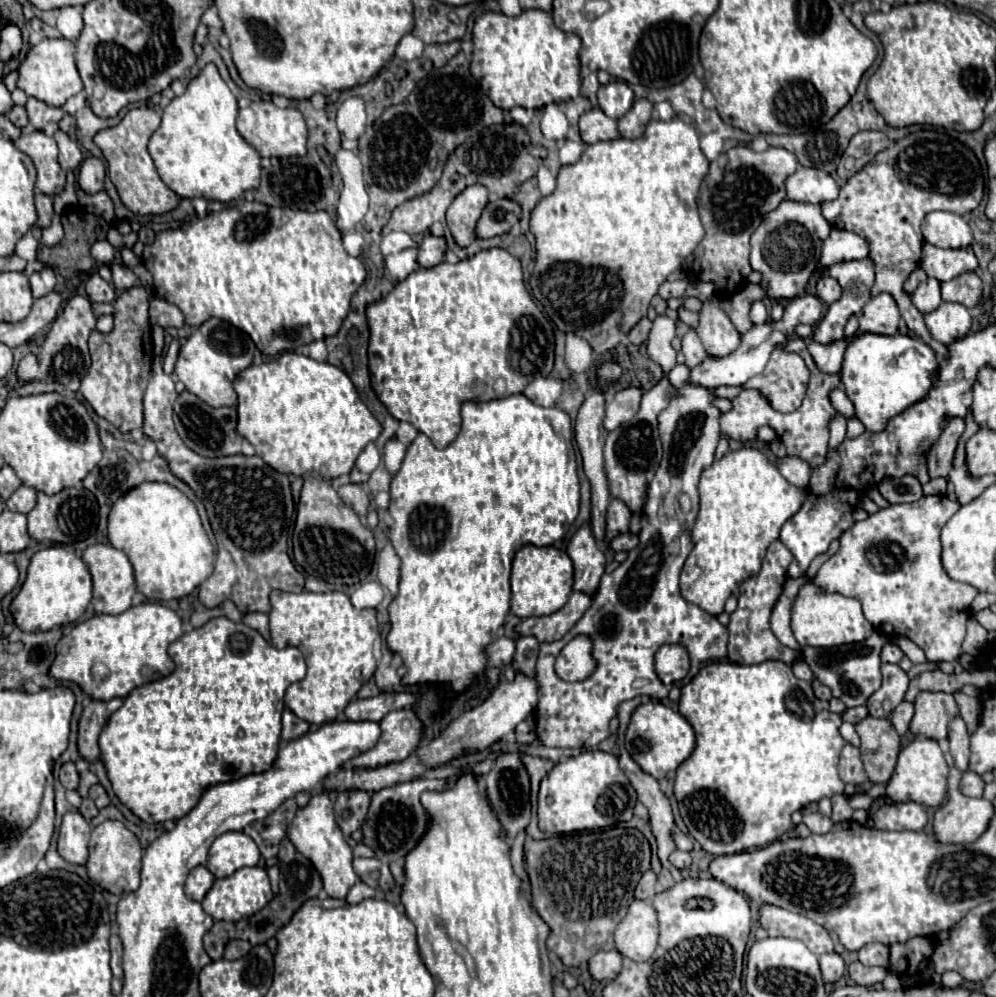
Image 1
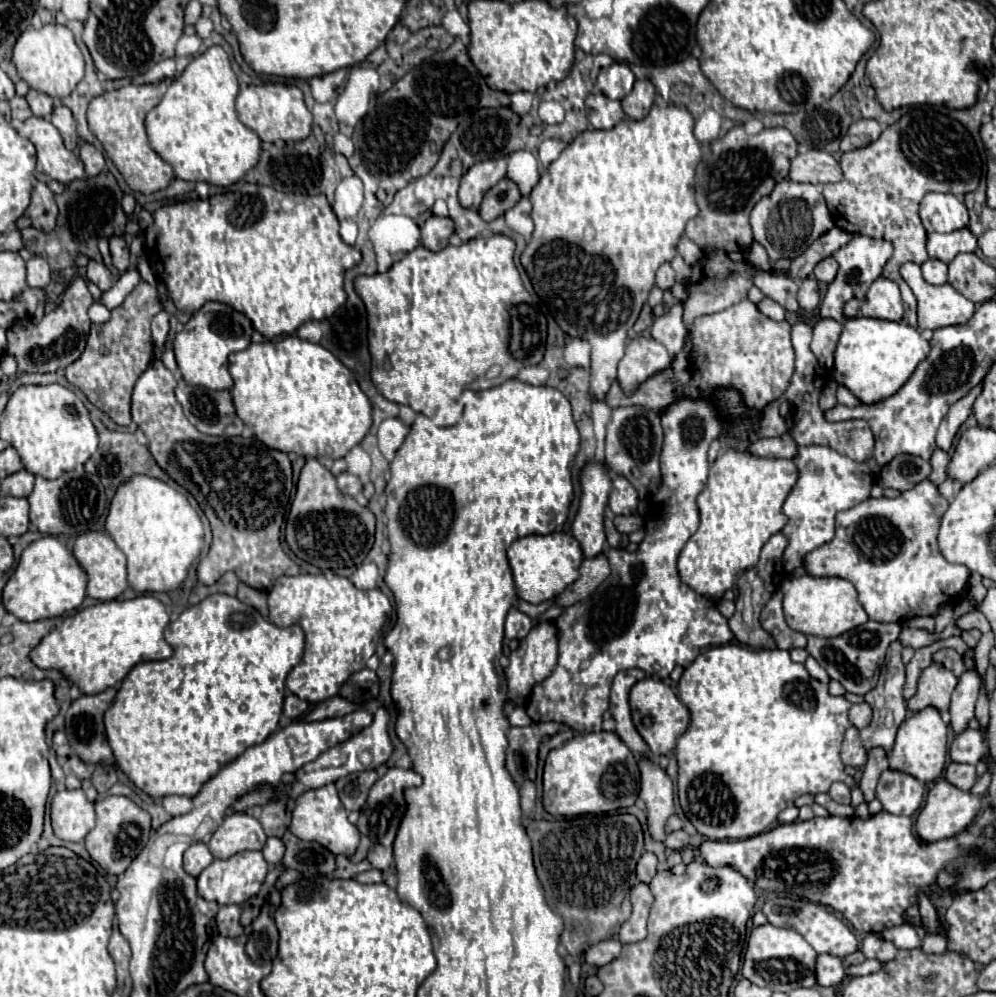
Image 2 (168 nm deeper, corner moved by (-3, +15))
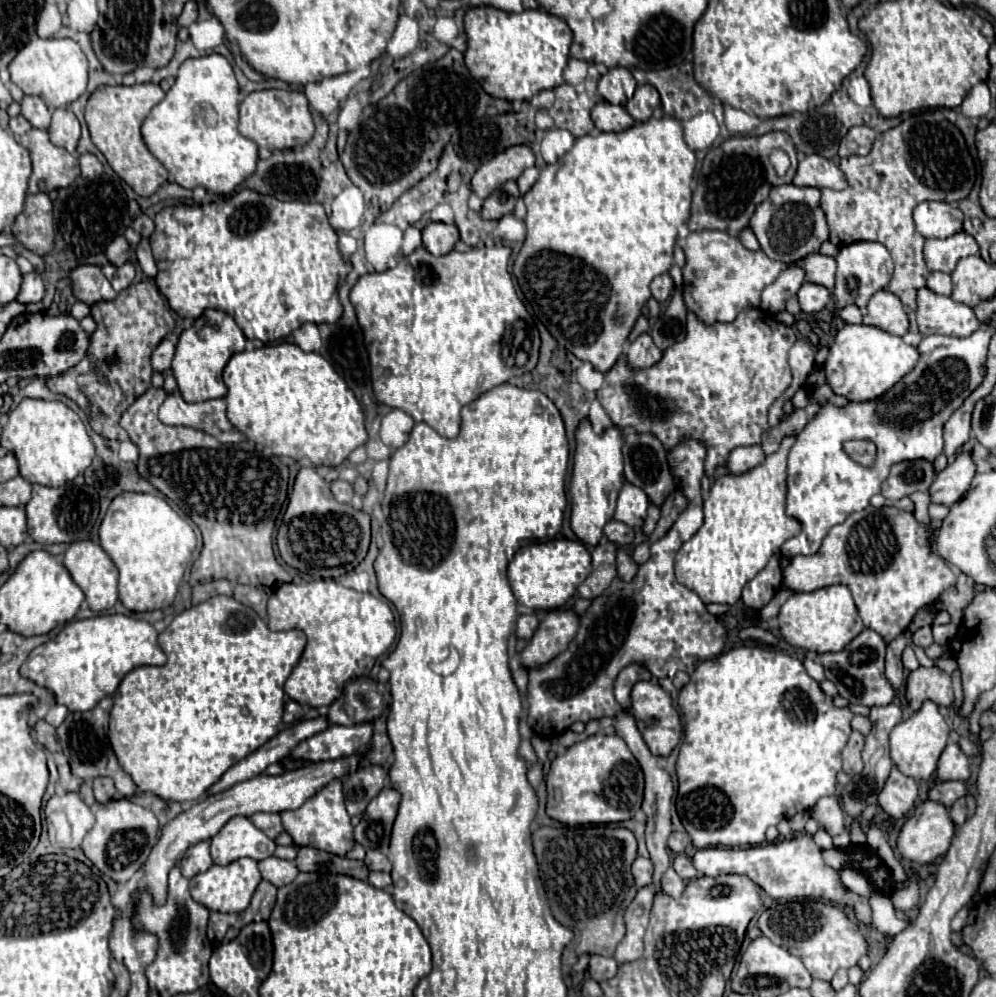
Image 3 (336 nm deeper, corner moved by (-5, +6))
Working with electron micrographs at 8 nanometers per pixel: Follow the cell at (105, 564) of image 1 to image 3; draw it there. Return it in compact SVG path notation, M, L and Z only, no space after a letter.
M90 540L72 542L68 550L64 552L64 566L70 572L72 580L80 586L80 590L86 596L86 602L92 612L104 612L112 608L118 600L118 570L108 558L108 554L102 550L100 544L94 544Z

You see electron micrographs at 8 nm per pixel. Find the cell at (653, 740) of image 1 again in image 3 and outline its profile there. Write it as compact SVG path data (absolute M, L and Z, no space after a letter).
M640 680L634 684L632 698L630 698L630 712L636 718L638 730L644 736L644 742L648 744L648 748L654 756L668 756L674 750L674 746L680 742L680 734L682 734L680 714L674 708L672 698L660 688L658 682Z

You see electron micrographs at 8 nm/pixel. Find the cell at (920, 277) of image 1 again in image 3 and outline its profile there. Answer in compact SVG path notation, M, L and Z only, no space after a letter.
M928 288L918 290L916 318L922 336L944 334L964 338L980 326L970 306L954 302L950 296L936 294Z

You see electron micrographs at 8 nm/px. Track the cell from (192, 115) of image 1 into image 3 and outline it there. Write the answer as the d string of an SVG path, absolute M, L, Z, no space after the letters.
M208 54L182 62L174 86L166 92L164 100L158 102L146 116L142 124L144 142L182 188L192 190L202 186L216 194L230 194L242 180L254 174L258 162L258 146L238 132L238 102L238 82L230 62L220 54Z

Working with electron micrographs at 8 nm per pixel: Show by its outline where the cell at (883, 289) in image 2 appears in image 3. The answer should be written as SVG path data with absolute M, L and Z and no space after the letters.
M888 290L876 292L866 308L864 324L882 328L890 334L904 336L908 332L908 316L902 302Z

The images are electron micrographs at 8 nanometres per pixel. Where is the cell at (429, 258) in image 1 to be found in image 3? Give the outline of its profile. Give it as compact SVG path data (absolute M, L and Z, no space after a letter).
M430 222L422 230L422 240L424 248L434 254L434 256L444 256L448 254L454 244L460 240L458 228L454 224L444 224L444 222Z

